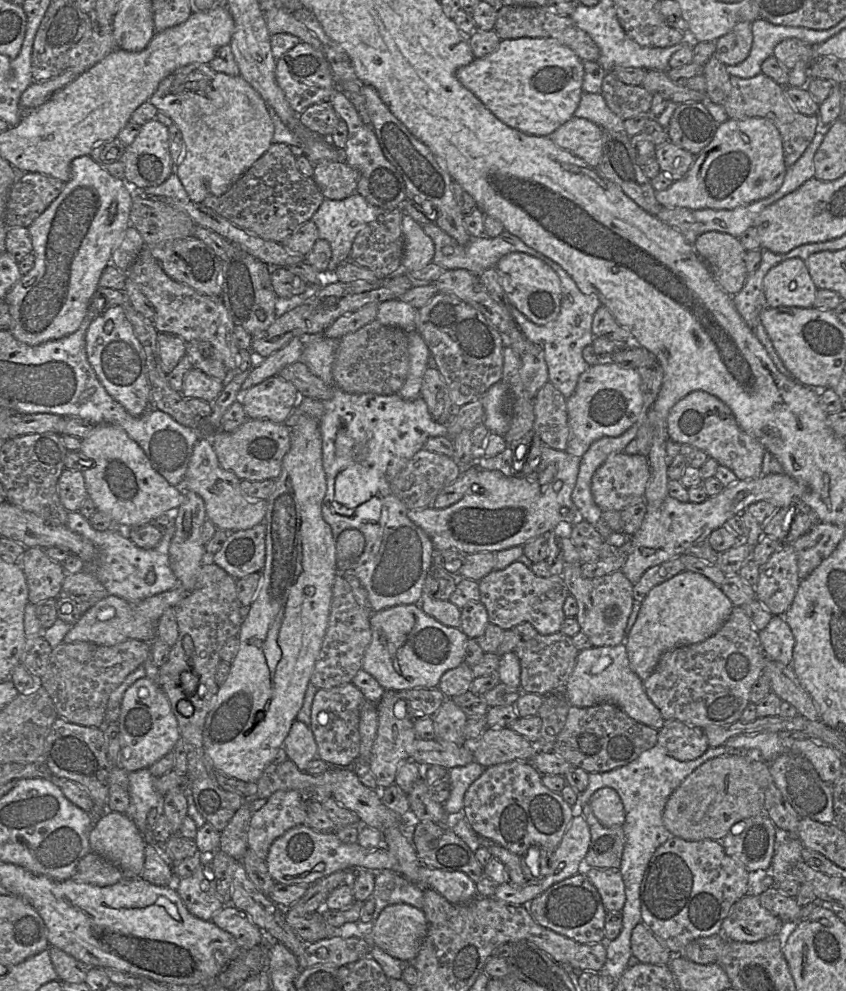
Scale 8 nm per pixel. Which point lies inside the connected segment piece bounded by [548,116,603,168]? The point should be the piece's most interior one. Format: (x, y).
(583, 138)

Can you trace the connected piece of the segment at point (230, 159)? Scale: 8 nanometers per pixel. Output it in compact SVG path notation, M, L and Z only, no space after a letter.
M193 63L177 69L160 82L149 101L160 112L166 113L182 132L185 157L176 168L176 173L191 201L201 203L212 196L227 193L273 143L275 126L269 106L259 92L241 75L217 72L210 64Z

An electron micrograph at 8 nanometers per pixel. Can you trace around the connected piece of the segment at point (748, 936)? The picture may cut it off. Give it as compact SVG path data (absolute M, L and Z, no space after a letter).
M745 895L732 907L722 923L727 940L753 943L778 935L784 923L760 903L759 897Z

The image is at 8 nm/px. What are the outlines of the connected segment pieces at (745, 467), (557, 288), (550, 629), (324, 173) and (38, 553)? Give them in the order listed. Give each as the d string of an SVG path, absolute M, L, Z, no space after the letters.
M694 391L679 400L669 412L667 432L670 440L704 451L719 465L730 469L738 480L754 479L762 475L766 452L764 446L740 428L731 409L716 396Z
M511 252L495 265L501 285L511 305L537 325L553 322L559 315L561 283L555 271L542 260L523 252Z
M515 561L502 570L493 570L479 581L480 602L485 606L489 622L504 631L523 622L530 623L542 635L550 635L561 630L566 616L563 606L570 594L562 575L549 578L538 577L523 563Z
M345 161L320 162L315 165L313 179L327 199L343 200L357 193L359 172Z
M40 547L26 548L18 563L26 578L30 603L59 596L66 575L62 563L50 559Z

